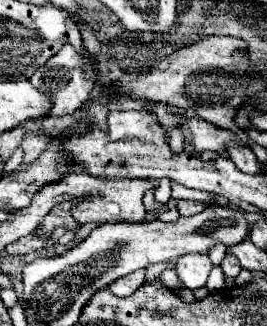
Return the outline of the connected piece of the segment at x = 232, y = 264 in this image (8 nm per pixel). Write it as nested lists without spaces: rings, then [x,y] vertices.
[[[226,254],[220,268],[222,268],[224,276],[228,276],[228,278],[236,278],[240,274],[240,270],[242,270],[242,266],[240,266],[238,258],[234,258],[234,254]]]

